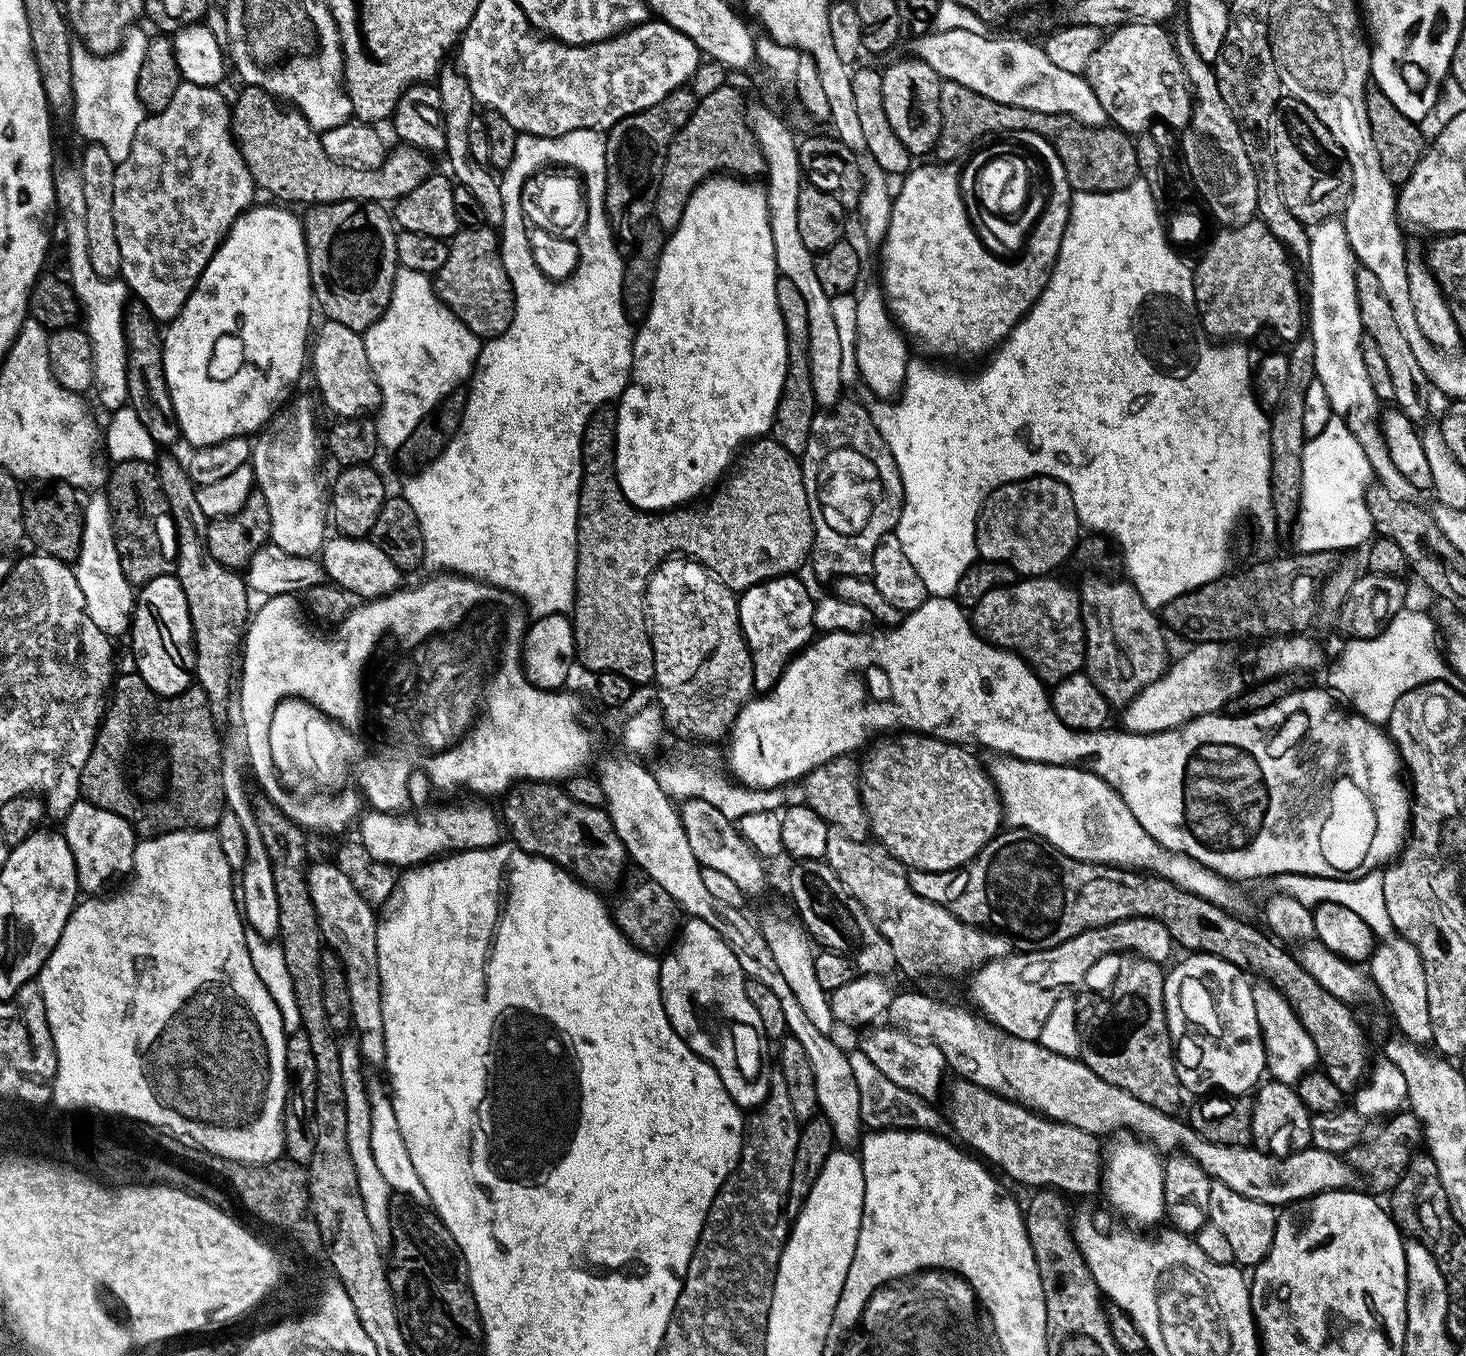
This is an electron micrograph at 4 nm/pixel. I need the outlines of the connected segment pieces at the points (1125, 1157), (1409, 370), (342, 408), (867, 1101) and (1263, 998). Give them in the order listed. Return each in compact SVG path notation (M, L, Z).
M1120 1134L1106 1148L1106 1179L1102 1193L1116 1212L1136 1224L1156 1224L1165 1219L1164 1160L1151 1144L1131 1135Z
M1357 267L1356 284L1361 322L1364 324L1366 335L1374 338L1378 346L1378 354L1382 354L1382 362L1386 362L1386 370L1390 370L1390 382L1394 382L1395 407L1405 412L1414 422L1420 422L1424 416L1424 392L1420 389L1420 384L1422 385L1424 380L1424 371L1418 366L1418 358L1414 358L1414 350L1410 350L1410 342L1406 342L1402 330L1398 330L1394 310L1390 310L1390 302L1386 302L1378 286L1378 278L1374 278L1370 270Z
M325 319L323 323L310 348L310 370L325 406L336 418L360 418L375 413L380 406L380 391L366 358L363 335L350 330L350 326L342 326L342 322Z
M859 1050L848 1052L850 1070L854 1074L854 1082L858 1086L858 1106L860 1107L860 1122L868 1130L891 1130L901 1128L907 1132L934 1132L944 1134L949 1131L947 1119L940 1117L940 1112L929 1101L923 1100L910 1090L902 1090L895 1082L890 1082L870 1058Z
M1252 984L1254 1014L1258 1014L1258 1026L1264 1039L1264 1062L1269 1077L1283 1084L1296 1085L1304 1075L1317 1067L1316 1047L1306 1032L1306 1026L1296 1016L1290 1002L1273 984Z

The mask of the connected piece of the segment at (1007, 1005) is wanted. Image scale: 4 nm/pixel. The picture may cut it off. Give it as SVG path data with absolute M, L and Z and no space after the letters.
M1135 916L1101 928L1087 928L1082 934L1053 948L1037 952L1020 950L1011 956L989 960L971 973L968 992L981 1008L979 1011L995 1027L1023 1040L1039 1041L1046 1017L1050 1010L1054 1010L1054 1002L1065 999L1071 988L1078 987L1103 956L1111 952L1133 952L1133 957L1163 965L1164 960L1173 959L1172 948L1172 935L1162 922L1149 916Z

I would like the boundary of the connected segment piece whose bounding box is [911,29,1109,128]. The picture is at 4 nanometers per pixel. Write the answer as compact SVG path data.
M933 30L911 41L911 55L926 62L930 70L939 74L941 81L958 82L958 86L966 86L999 104L1066 116L1091 128L1102 128L1109 123L1106 110L1102 110L1102 102L1098 102L1098 94L1094 94L1081 73L1054 66L1039 43L992 39L991 35L983 36L968 30Z

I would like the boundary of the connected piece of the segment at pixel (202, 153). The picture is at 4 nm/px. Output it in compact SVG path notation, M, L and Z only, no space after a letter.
M187 82L180 83L178 90L174 90L174 98L170 98L170 106L166 106L166 110L145 115L141 125L138 126L133 146L130 148L126 160L116 166L116 173L114 174L114 230L118 234L118 250L122 250L120 276L128 285L129 293L144 303L146 310L157 322L171 322L179 314L186 298L190 298L202 270L206 270L210 258L220 248L221 242L234 226L234 222L243 212L247 212L249 208L253 207L255 200L252 199L258 195L257 186L252 181L250 170L246 166L240 153L240 147L236 145L232 134L232 110L229 97L227 100L219 92L220 90L216 86L207 88Z

